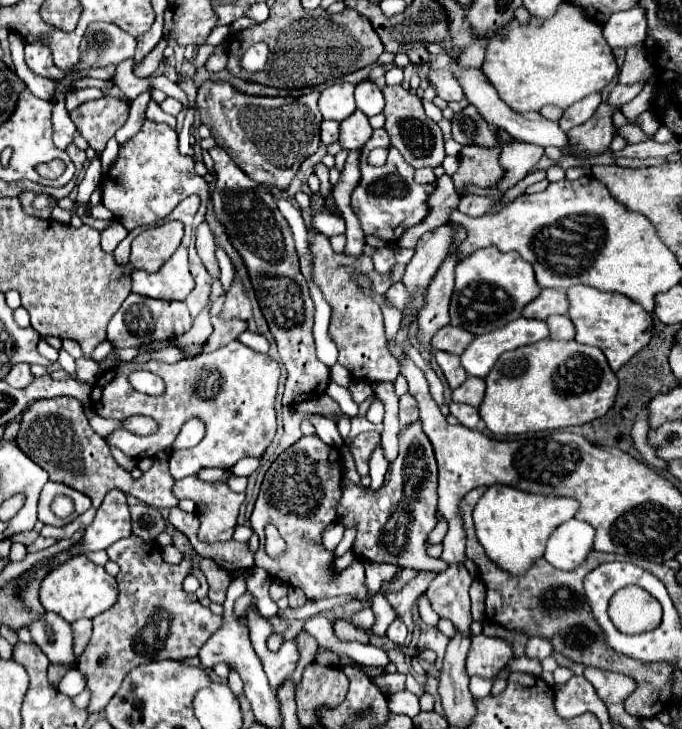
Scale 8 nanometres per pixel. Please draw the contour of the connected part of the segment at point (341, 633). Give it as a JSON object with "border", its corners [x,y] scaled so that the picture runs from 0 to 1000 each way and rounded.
{"border":[[[493,852],[490,863],[493,863],[493,871],[496,871],[501,879],[528,879],[528,882],[540,882],[537,866],[519,860],[519,857],[510,855],[510,852]]]}

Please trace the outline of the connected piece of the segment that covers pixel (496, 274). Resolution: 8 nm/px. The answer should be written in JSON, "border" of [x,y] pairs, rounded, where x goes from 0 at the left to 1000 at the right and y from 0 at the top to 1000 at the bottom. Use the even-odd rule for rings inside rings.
{"border":[[[727,339],[701,342],[669,366],[666,407],[660,413],[660,446],[677,449],[695,460],[716,457],[762,435],[768,418],[774,418],[789,402],[792,394],[783,383],[783,369],[760,347],[733,347]],[[710,399],[721,405],[713,407]]]}

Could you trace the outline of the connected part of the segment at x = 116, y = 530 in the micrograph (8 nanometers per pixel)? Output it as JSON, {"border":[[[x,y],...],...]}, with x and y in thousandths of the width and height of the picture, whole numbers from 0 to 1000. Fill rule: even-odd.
{"border":[[[164,671],[152,682],[150,693],[141,698],[141,709],[132,717],[132,723],[126,726],[126,734],[120,739],[123,745],[103,750],[103,756],[91,756],[73,778],[85,778],[106,761],[117,761],[123,756],[155,753],[164,745],[170,745],[173,739],[188,737],[188,734],[191,734],[191,704],[188,704],[185,682],[179,674]]]}

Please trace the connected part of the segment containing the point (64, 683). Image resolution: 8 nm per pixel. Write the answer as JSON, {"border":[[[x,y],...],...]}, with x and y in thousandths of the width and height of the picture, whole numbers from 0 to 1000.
{"border":[[[106,915],[106,918],[100,918],[100,923],[91,929],[91,934],[88,934],[88,940],[85,940],[85,948],[94,951],[94,953],[100,953],[100,956],[109,956],[109,953],[114,953],[114,951],[123,948],[123,940],[126,940],[123,926],[120,926],[111,915]]]}

